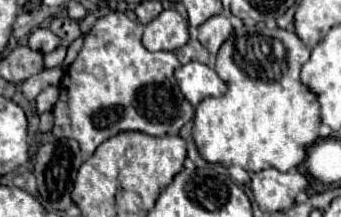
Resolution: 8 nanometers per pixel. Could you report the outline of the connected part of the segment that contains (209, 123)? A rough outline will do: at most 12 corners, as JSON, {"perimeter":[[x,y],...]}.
{"perimeter":[[252,25],[216,55],[196,107],[208,163],[298,167],[318,139],[310,49]]}

